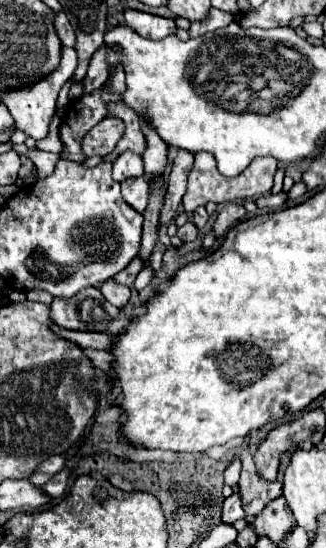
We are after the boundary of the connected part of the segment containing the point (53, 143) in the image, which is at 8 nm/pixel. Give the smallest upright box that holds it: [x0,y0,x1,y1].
[36,115,62,153]

